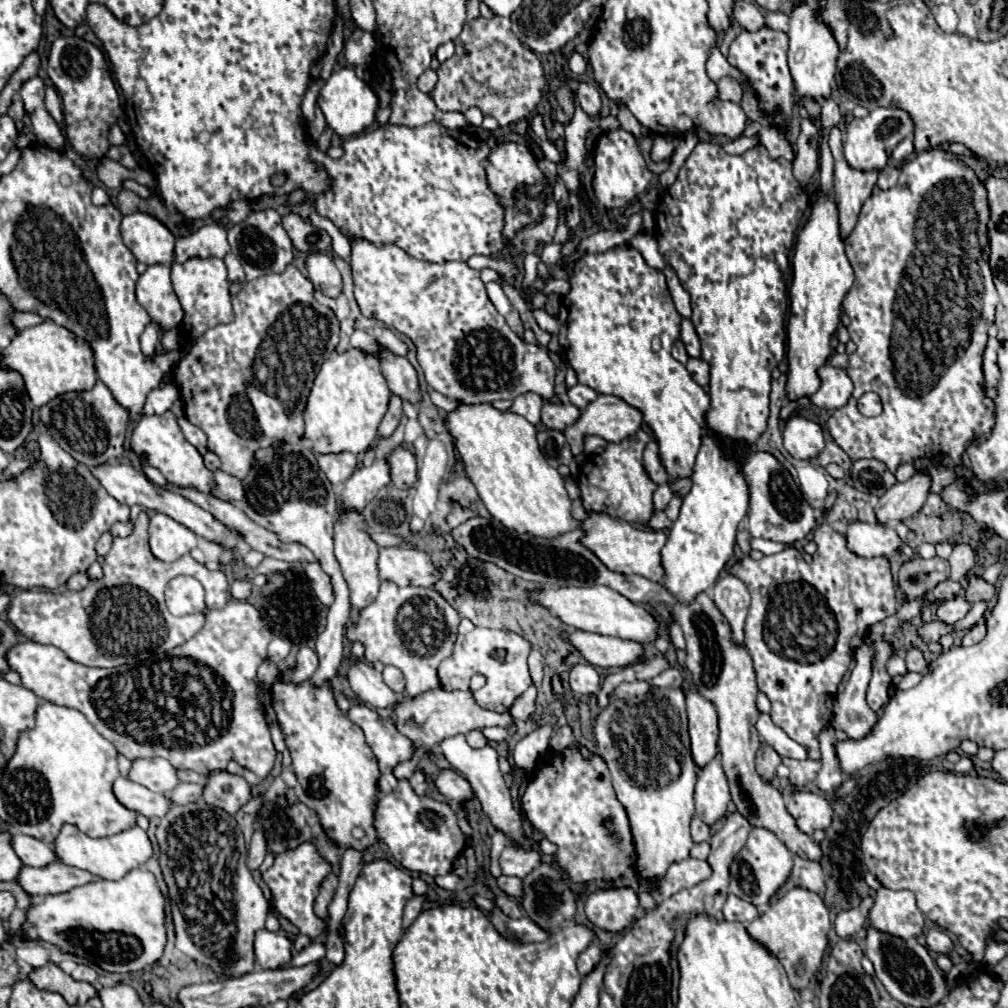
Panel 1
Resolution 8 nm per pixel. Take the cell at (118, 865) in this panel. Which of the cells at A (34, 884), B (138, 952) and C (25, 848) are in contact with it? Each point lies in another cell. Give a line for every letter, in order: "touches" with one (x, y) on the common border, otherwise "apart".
A: touches (78, 867)
B: touches (121, 877)
C: touches (54, 851)

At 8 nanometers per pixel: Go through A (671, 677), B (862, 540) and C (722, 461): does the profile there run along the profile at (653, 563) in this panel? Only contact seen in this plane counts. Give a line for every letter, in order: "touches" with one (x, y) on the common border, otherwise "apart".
A: apart
B: apart
C: touches (660, 557)

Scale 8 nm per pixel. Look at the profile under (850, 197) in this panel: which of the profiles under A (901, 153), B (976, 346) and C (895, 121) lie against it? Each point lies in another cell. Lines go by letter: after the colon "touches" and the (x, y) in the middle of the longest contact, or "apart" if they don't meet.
A: apart
B: touches (859, 212)
C: touches (849, 163)

